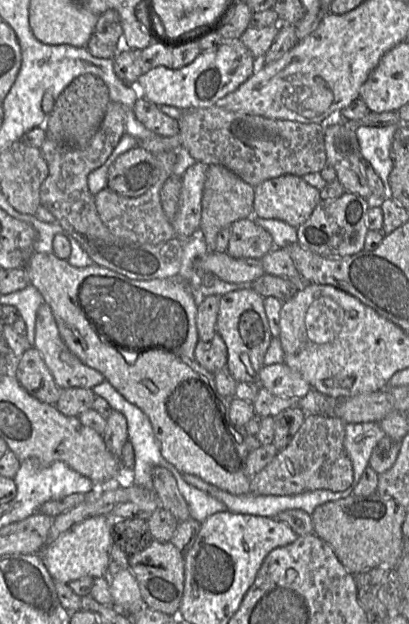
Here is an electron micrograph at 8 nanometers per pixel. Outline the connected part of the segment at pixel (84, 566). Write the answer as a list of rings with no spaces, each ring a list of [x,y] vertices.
[[[108,516],[91,517],[75,524],[54,541],[48,542],[39,555],[52,578],[56,582],[68,584],[87,576],[108,576],[109,551],[114,543],[111,523],[112,519]]]

